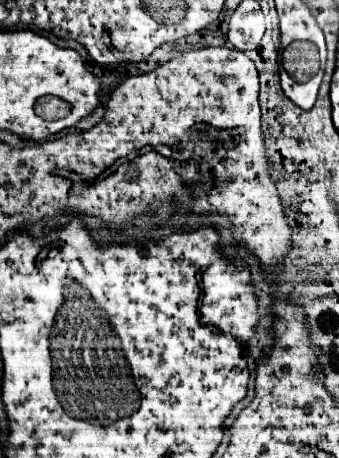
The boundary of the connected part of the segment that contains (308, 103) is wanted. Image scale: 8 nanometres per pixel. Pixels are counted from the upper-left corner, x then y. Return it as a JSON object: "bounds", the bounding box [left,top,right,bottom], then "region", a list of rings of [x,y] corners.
{"bounds":[281,72,323,110],"region":[[[319,72],[315,78],[311,78],[309,82],[305,84],[299,84],[299,82],[293,82],[287,74],[281,76],[281,88],[285,92],[285,96],[295,102],[299,108],[303,110],[311,110],[315,100],[317,100],[317,90],[319,90],[319,84],[323,80],[323,72]]]}

